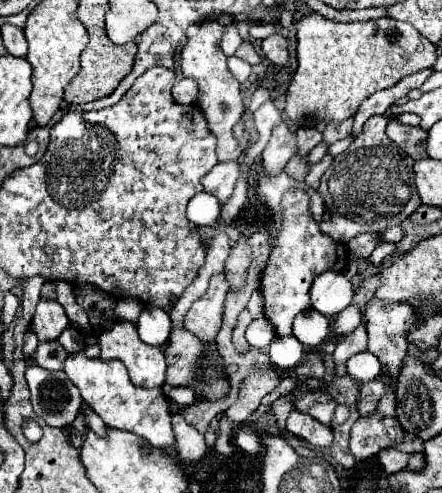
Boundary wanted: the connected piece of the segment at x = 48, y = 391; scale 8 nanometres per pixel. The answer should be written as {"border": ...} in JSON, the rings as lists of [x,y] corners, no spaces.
{"border":[[[30,364],[26,368],[26,380],[28,380],[30,392],[32,392],[34,412],[40,418],[44,418],[48,426],[64,428],[64,426],[70,426],[76,420],[80,406],[82,406],[82,398],[80,398],[80,392],[76,390],[76,386],[68,380],[68,376],[64,372],[50,372],[50,370],[44,370],[36,364]]]}

